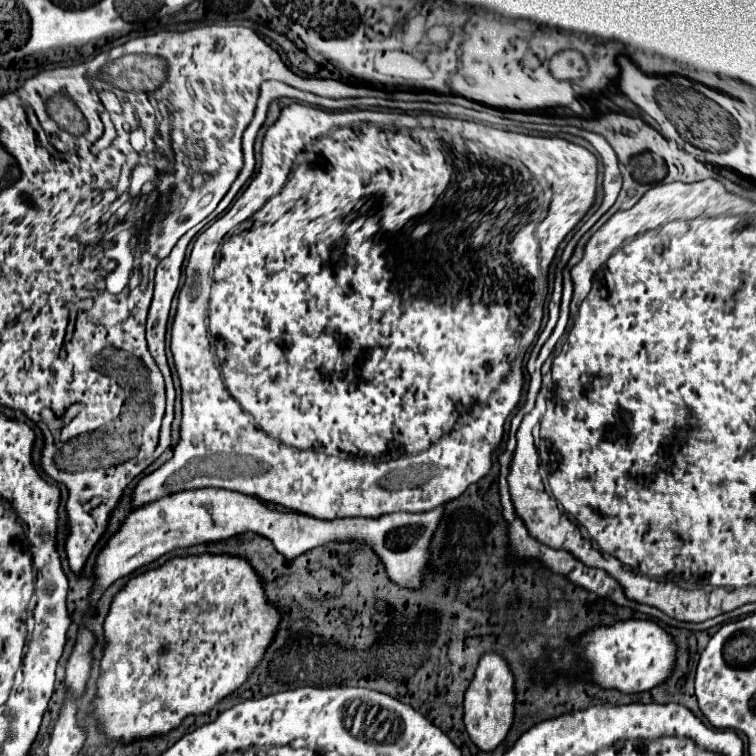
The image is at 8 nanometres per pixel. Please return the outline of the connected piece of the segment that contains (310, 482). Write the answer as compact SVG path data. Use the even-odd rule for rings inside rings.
M292 103L282 109L278 121L266 131L262 143L260 171L231 208L210 225L210 229L200 233L194 241L186 265L186 281L178 293L178 306L172 323L172 343L170 343L174 355L174 367L182 389L180 443L174 449L174 457L168 463L164 463L160 469L146 475L144 479L140 479L140 483L134 489L136 509L142 507L144 503L156 501L176 491L198 489L198 487L222 487L230 491L242 491L260 501L276 503L290 511L298 511L326 521L342 517L380 517L396 511L418 513L418 511L430 511L442 503L460 497L472 483L476 483L490 471L492 451L498 447L504 435L506 417L514 411L522 395L522 383L524 383L522 357L540 329L542 305L548 293L548 265L552 263L552 257L562 239L572 231L572 227L584 217L584 213L594 203L598 164L597 157L594 157L588 149L560 137L532 137L526 133L492 129L494 149L486 149L480 143L464 139L460 133L446 131L442 119L452 121L459 118L438 114L410 117L406 113L352 111L352 121L356 121L356 125L346 125L346 111L324 111L320 107L300 105L300 103ZM314 141L316 145L304 149L308 143ZM258 201L264 203L268 201L268 203L258 211L258 207L254 209ZM206 319L210 319L212 347L208 341ZM318 453L336 459L318 457ZM228 455L232 457L246 455L246 459L250 459L248 461L250 465L232 465L232 463L226 465ZM208 457L224 459L224 465L220 463L200 465L200 461ZM380 463L390 463L390 469L378 469Z

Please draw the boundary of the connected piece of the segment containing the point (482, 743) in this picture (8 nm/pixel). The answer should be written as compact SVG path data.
M486 653L482 655L476 675L466 691L464 699L464 725L470 735L470 739L482 749L482 751L492 751L496 749L508 729L512 727L514 721L514 675L506 663L504 657L498 653Z

